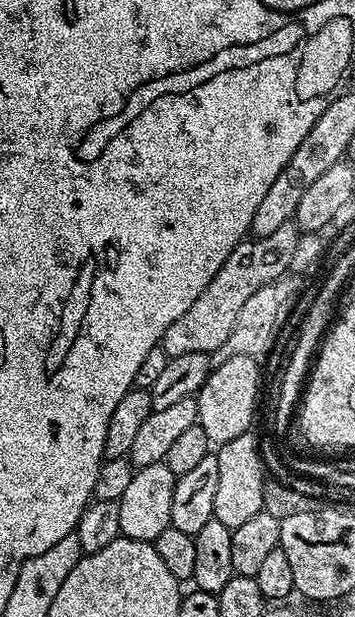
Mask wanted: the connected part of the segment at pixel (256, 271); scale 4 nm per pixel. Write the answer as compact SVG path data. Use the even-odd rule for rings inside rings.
M289 224L282 228L270 232L270 236L249 237L243 242L239 242L226 256L226 264L214 272L214 280L202 288L198 300L166 328L162 339L162 345L169 358L186 356L186 352L202 352L203 354L213 354L226 340L230 340L230 332L234 332L234 324L242 312L242 307L246 305L246 300L258 292L266 284L274 280L285 277L289 273L292 261L294 260L294 248L298 248L298 240L301 231L295 225Z

